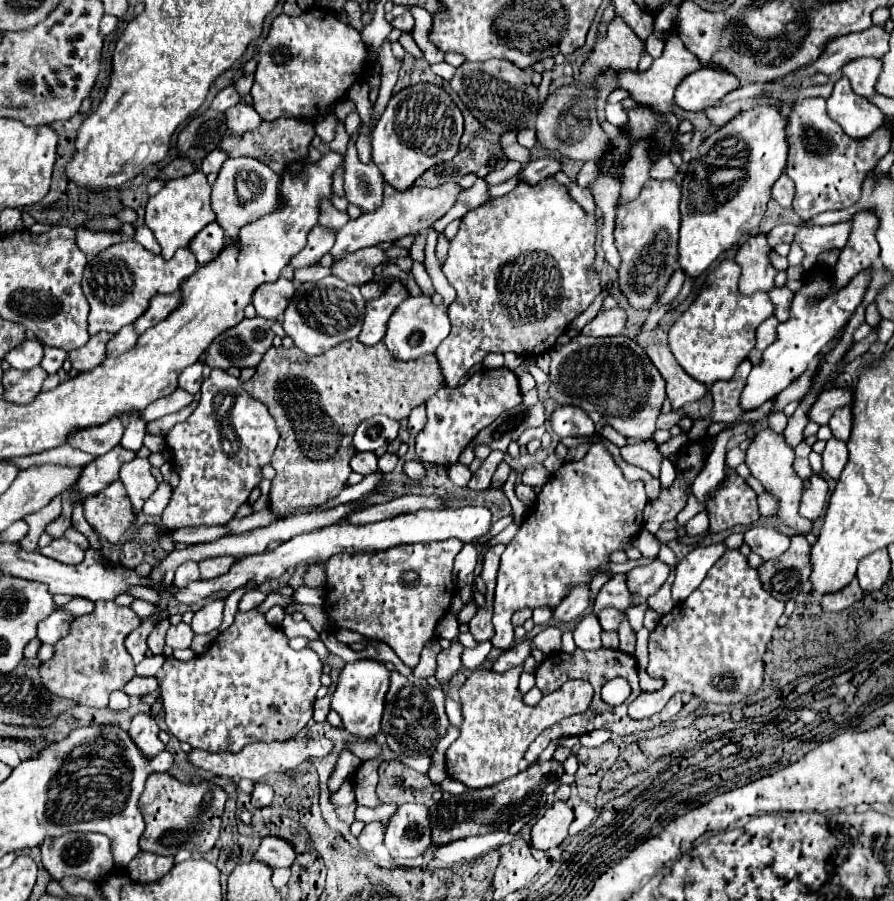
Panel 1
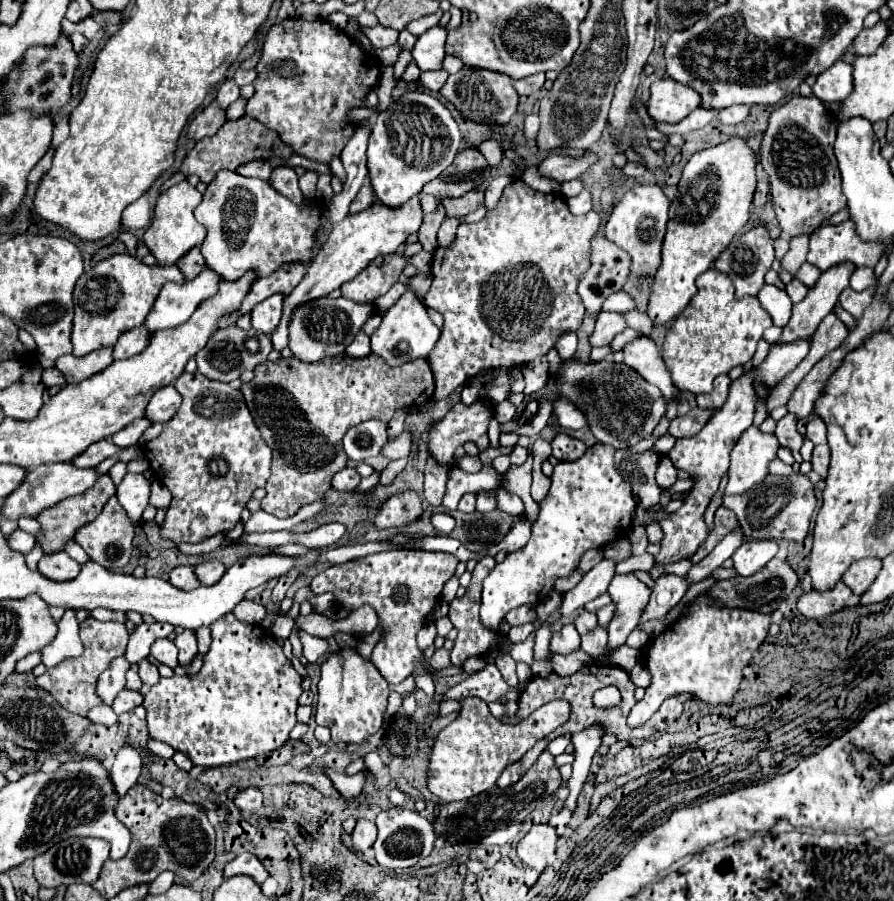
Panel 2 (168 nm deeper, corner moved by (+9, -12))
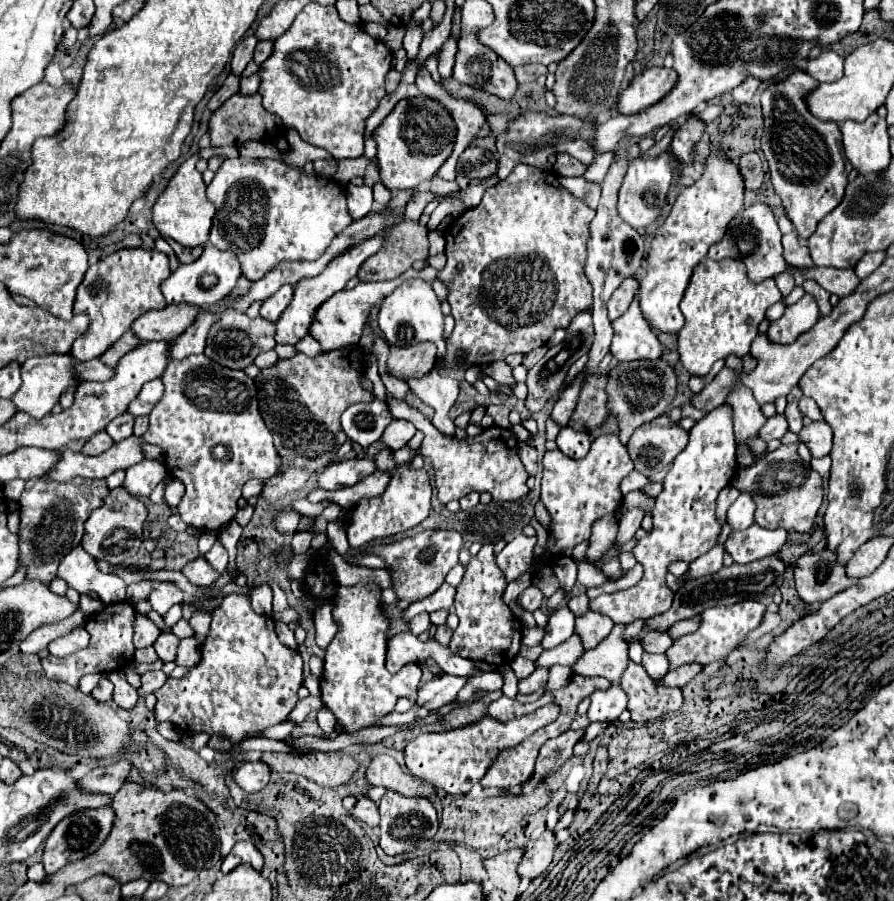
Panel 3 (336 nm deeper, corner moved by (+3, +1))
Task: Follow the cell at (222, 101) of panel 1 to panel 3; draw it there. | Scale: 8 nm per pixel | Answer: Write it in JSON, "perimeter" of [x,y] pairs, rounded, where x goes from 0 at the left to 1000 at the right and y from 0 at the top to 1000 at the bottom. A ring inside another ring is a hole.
{"perimeter":[[[277,40],[273,42],[264,55],[262,55],[262,62],[260,62],[260,69],[257,69],[257,75],[260,75],[260,82],[268,84],[275,75],[275,71],[282,67],[282,60],[284,60],[284,51],[286,51],[286,40]]]}

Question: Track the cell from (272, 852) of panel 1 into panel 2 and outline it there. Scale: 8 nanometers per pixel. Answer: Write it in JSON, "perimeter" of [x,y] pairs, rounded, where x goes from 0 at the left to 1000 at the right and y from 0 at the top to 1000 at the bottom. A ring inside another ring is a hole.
{"perimeter":[[[268,947],[251,962],[251,973],[262,973],[262,971],[280,971],[284,978],[295,980],[295,976],[300,973],[300,967],[282,947]]]}

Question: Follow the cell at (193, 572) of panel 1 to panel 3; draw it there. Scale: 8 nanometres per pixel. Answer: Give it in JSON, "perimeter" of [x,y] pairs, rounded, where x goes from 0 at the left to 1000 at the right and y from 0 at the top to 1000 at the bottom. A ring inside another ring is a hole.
{"perimeter":[[[217,619],[213,622],[206,630],[204,630],[204,637],[219,650],[230,650],[230,648],[237,648],[246,637],[228,622],[228,619]]]}

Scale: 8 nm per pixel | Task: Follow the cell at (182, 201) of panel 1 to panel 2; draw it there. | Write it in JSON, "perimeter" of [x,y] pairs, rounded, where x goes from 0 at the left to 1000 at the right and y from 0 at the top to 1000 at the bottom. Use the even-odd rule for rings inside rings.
{"perimeter":[[[201,201],[199,205],[190,208],[181,214],[172,230],[172,243],[161,259],[161,270],[166,272],[168,281],[177,287],[179,294],[195,294],[201,285],[206,285],[215,274],[221,274],[228,263],[230,254],[217,243],[217,232],[226,223],[226,214],[215,208],[210,201]]]}

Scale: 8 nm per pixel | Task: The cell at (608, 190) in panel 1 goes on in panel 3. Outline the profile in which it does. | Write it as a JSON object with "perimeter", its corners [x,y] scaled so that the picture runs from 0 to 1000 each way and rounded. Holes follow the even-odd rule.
{"perimeter":[[[714,329],[707,333],[705,342],[685,357],[687,377],[685,377],[685,395],[689,400],[736,400],[740,393],[740,384],[736,380],[734,368],[723,360],[718,344],[714,342]]]}

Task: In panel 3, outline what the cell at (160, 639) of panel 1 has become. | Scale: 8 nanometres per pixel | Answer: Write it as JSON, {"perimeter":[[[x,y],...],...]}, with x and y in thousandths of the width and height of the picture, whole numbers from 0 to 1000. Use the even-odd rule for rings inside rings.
{"perimeter":[[[181,744],[163,746],[163,748],[159,748],[159,766],[161,766],[163,770],[174,768],[177,764],[181,764],[181,759],[186,757],[186,752],[188,752],[188,750],[186,750]]]}

